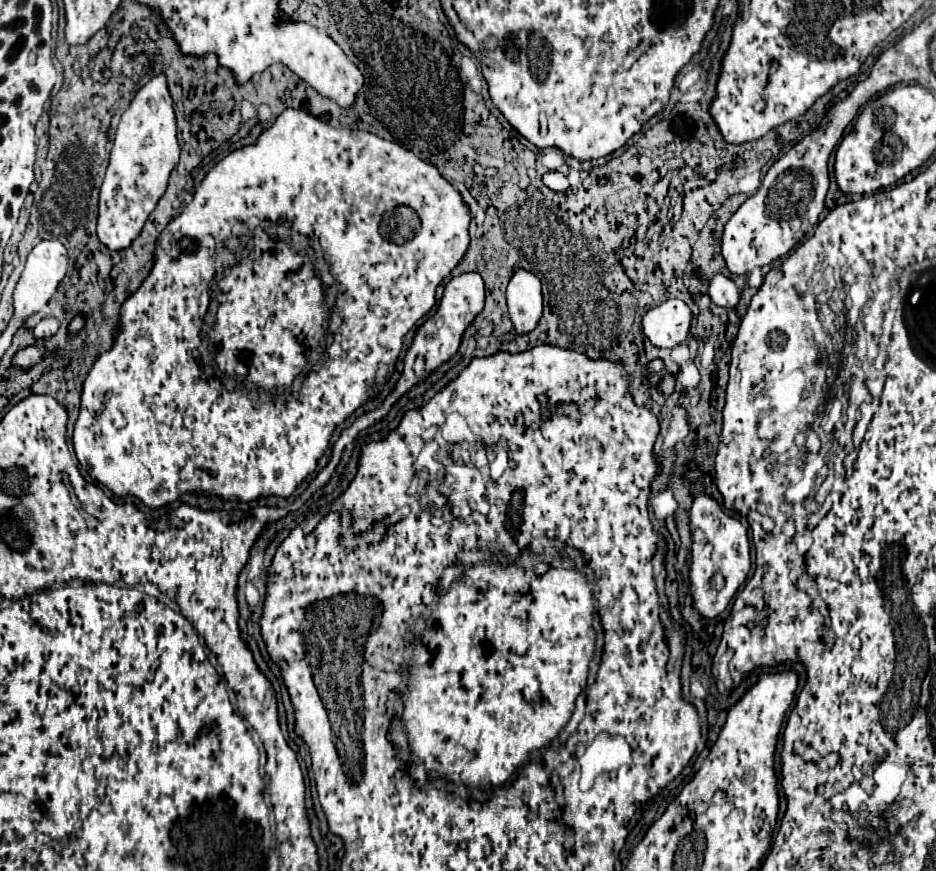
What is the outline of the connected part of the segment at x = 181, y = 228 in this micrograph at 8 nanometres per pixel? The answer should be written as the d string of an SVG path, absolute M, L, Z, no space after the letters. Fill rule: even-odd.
M284 110L276 122L262 132L256 144L246 146L242 150L232 152L226 156L222 162L218 162L202 180L198 190L194 192L192 202L184 208L184 212L174 218L168 228L158 238L156 244L156 260L152 266L150 276L142 282L142 286L132 294L124 306L122 306L122 330L114 342L114 346L104 352L94 368L90 370L84 390L82 390L82 404L80 404L80 416L74 426L74 450L80 460L80 464L88 470L88 474L102 482L110 492L116 496L124 494L134 494L138 496L146 506L150 508L160 508L164 504L174 502L182 492L200 492L200 494L218 494L226 500L242 500L242 502L252 502L260 496L276 494L288 498L296 486L316 468L318 458L324 454L324 450L330 444L330 436L334 428L344 422L358 406L362 406L370 396L376 394L376 370L380 364L392 366L398 360L398 354L402 350L402 338L406 332L436 304L436 288L438 284L450 274L450 270L462 260L462 256L468 250L470 236L468 236L468 224L470 224L470 208L464 204L460 192L438 174L438 170L416 158L410 150L382 140L376 134L364 132L364 130L350 130L346 127L328 126L326 122L310 116L304 110ZM256 216L260 222L270 220L270 222L280 222L286 220L292 224L292 228L302 236L302 238L316 238L318 246L324 248L324 258L328 264L328 270L334 277L335 287L338 289L336 296L336 311L340 311L342 323L335 331L329 332L327 337L326 362L317 362L310 367L306 378L300 386L300 394L294 394L288 398L288 402L260 402L257 390L249 390L244 384L235 385L234 390L225 388L224 380L219 378L211 364L204 364L200 361L198 346L202 344L202 330L194 330L194 318L204 320L204 316L209 310L210 288L212 282L217 277L214 265L214 258L208 254L218 240L228 240L232 238L232 228L236 222L248 222L248 218Z

